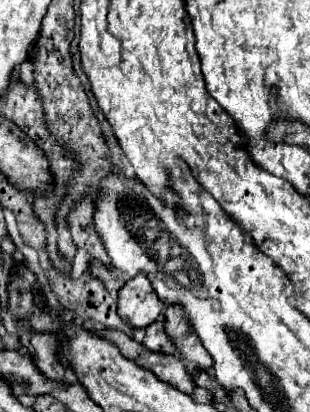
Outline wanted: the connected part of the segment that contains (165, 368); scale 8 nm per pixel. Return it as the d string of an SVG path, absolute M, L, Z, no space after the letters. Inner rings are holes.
M102 330L102 332L96 332L96 334L106 338L108 342L112 342L114 346L118 346L120 352L126 358L134 360L142 368L148 368L160 380L176 386L178 390L182 390L186 394L192 394L194 382L186 374L186 370L184 370L184 366L182 366L182 362L178 358L166 356L166 354L160 354L160 352L148 352L148 348L144 348L142 344L138 344L136 340L132 340L130 336L126 336L120 330Z

